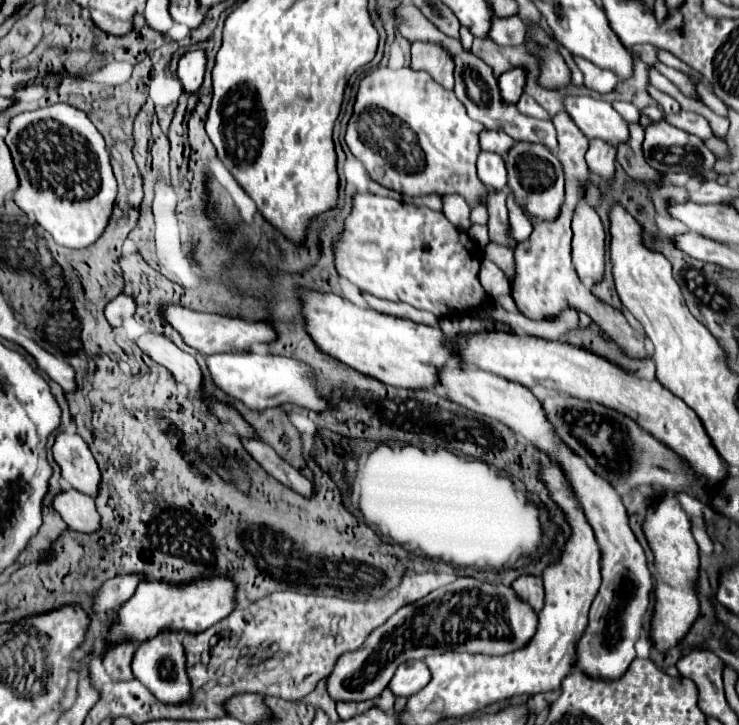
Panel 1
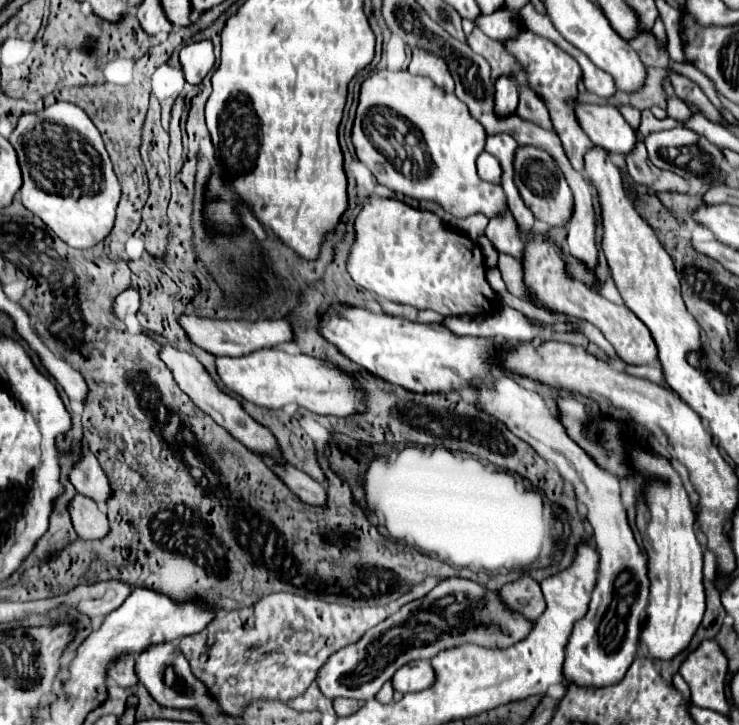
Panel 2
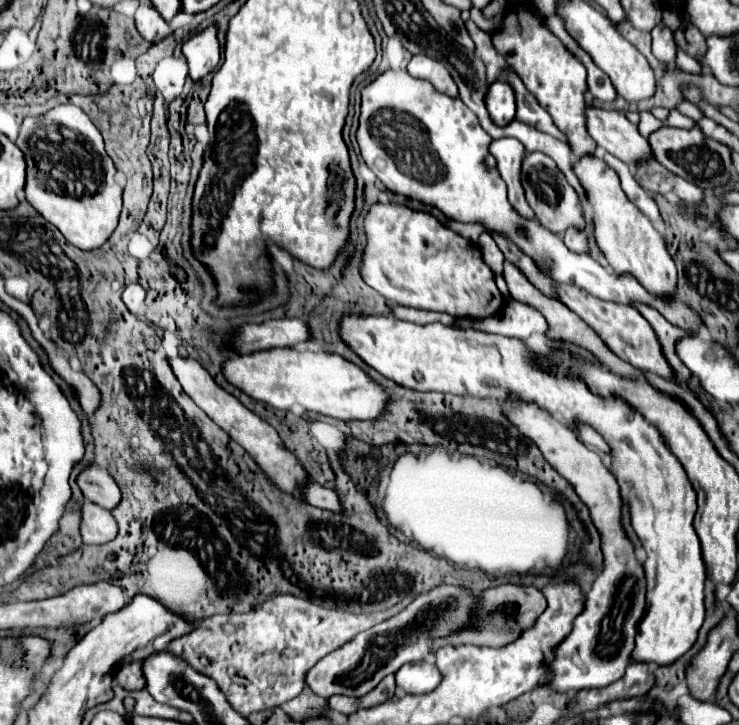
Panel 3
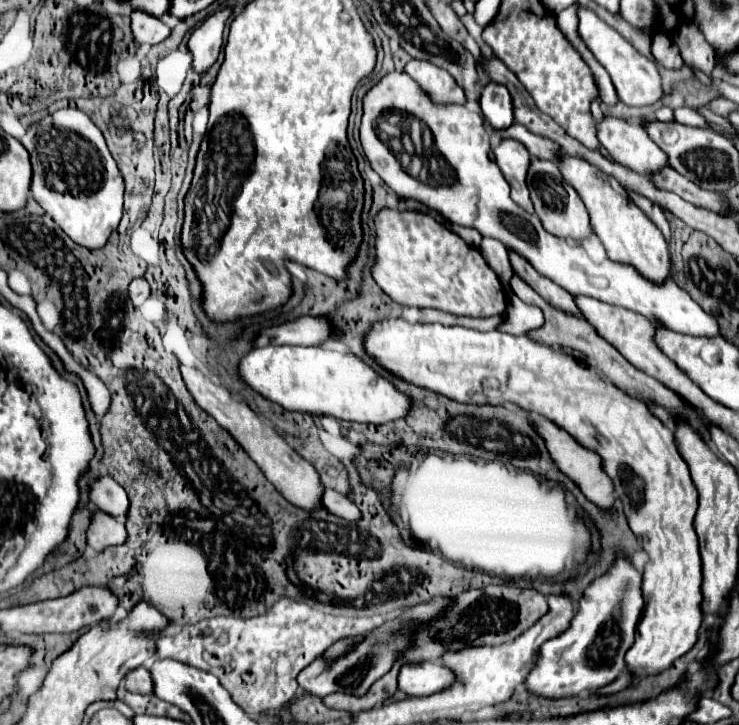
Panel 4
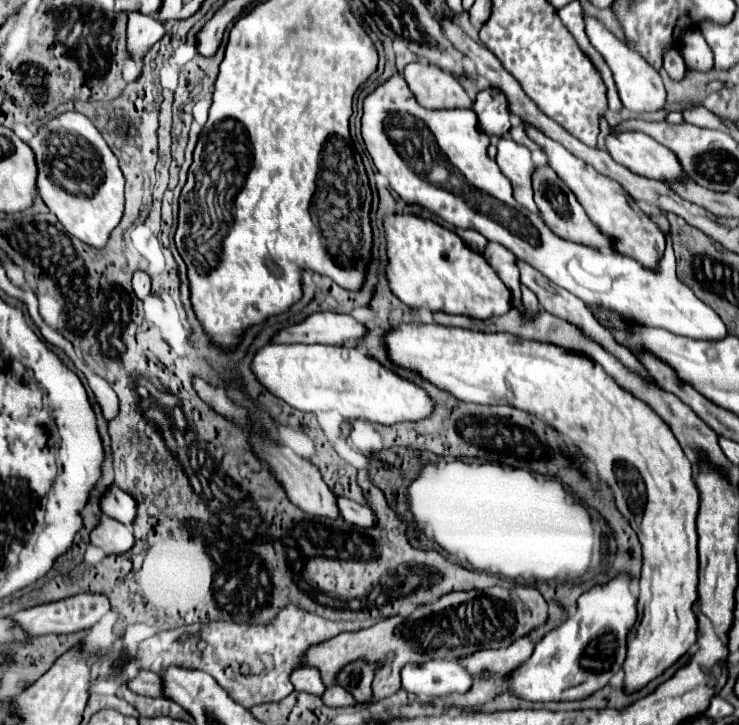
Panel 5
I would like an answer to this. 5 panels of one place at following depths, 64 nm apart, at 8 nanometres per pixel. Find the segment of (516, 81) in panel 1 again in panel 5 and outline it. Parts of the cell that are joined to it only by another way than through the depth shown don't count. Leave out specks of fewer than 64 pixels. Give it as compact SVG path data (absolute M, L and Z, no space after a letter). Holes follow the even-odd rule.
M486 88L478 94L474 110L478 114L480 128L488 134L502 136L510 130L510 110L508 98L498 88Z

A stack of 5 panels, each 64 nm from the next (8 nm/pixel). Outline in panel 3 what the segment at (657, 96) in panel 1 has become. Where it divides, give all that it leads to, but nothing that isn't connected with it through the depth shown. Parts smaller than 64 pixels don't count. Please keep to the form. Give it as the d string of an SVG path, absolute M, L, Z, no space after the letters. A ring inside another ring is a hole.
M680 102L680 104L676 106L676 110L678 110L680 114L684 114L684 116L692 118L692 120L700 120L700 118L702 118L702 112L700 112L694 104L690 104L690 102Z

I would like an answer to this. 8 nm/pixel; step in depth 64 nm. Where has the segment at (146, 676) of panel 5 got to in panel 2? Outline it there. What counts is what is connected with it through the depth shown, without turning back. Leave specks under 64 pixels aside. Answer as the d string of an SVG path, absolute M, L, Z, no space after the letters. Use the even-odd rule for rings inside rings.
M124 654L118 656L110 666L108 666L108 678L114 680L122 688L130 688L138 684L138 676L134 672L134 656Z

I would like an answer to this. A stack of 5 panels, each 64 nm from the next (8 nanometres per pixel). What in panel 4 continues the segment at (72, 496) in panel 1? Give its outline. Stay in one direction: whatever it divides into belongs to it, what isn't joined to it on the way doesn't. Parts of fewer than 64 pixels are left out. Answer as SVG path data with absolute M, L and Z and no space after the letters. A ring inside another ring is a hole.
M92 508L90 526L86 528L86 542L94 550L104 550L108 546L122 544L126 540L126 528L122 522L118 522L114 516Z

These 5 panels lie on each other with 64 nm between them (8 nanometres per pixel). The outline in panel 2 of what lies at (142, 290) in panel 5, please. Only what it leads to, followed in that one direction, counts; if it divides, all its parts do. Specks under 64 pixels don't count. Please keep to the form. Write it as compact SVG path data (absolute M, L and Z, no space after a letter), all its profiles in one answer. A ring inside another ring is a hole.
M128 288L124 290L120 296L116 296L114 304L112 304L112 314L120 320L124 320L126 316L130 314L136 314L138 312L138 306L140 306L140 294L138 290L134 288Z

